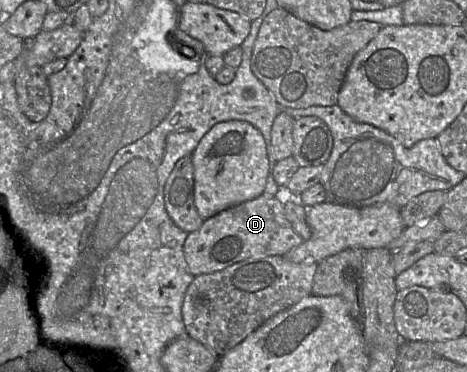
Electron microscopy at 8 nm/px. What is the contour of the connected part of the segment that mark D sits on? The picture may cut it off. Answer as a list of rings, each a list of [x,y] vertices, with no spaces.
[[[262,194],[204,220],[198,230],[188,234],[183,249],[189,271],[198,276],[248,258],[283,256],[303,241],[286,218],[284,204],[276,197]]]

